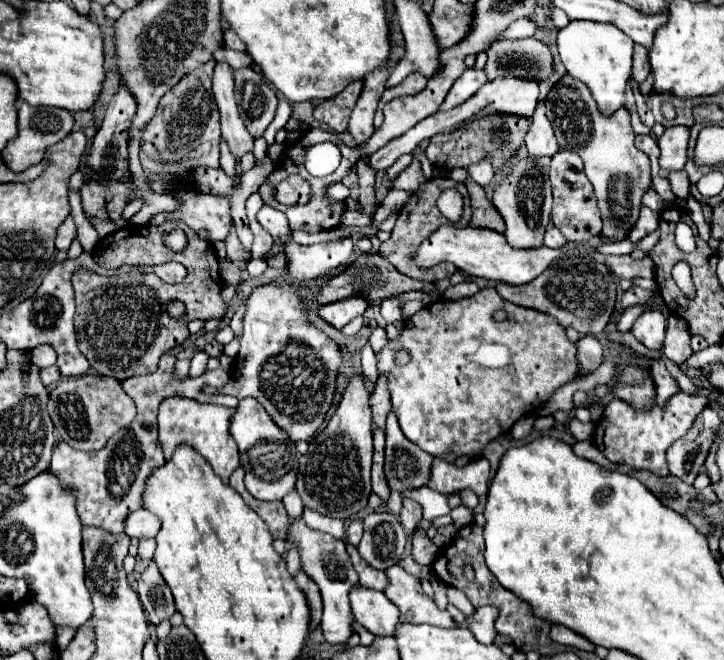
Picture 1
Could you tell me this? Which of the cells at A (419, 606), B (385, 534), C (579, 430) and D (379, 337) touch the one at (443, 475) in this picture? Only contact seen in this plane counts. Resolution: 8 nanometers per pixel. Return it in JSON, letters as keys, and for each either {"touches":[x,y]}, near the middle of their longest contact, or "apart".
{"A":"apart","B":"apart","C":"apart","D":"apart"}

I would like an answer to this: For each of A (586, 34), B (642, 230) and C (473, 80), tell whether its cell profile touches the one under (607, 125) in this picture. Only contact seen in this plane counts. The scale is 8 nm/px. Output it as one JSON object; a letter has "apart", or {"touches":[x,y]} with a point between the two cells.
{"A":{"touches":[593,98]},"B":{"touches":[635,222]},"C":"apart"}

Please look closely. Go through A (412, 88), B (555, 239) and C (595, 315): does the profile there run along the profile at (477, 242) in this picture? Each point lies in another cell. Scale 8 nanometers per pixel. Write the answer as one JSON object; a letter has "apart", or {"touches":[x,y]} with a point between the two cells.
{"A":"apart","B":{"touches":[554,248]},"C":{"touches":[532,279]}}

